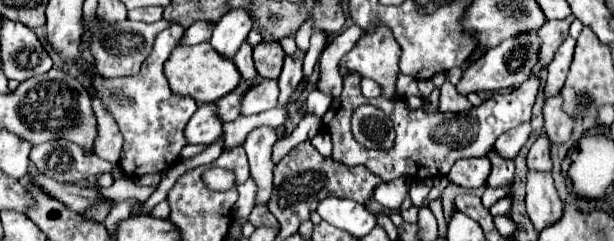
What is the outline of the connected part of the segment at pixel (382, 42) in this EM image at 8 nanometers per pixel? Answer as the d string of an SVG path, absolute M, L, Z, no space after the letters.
M377 23L371 29L365 29L363 35L359 37L359 41L355 43L355 47L349 53L343 55L341 67L347 67L351 71L357 71L361 77L367 77L367 79L373 79L375 83L379 83L381 97L385 97L389 101L401 101L401 95L397 91L399 57L401 57L401 47L395 43L393 33L383 23Z

